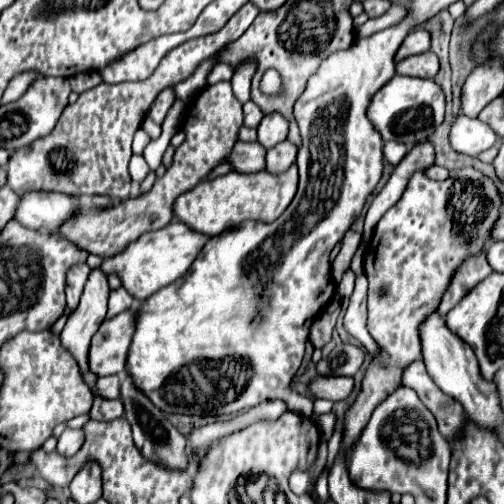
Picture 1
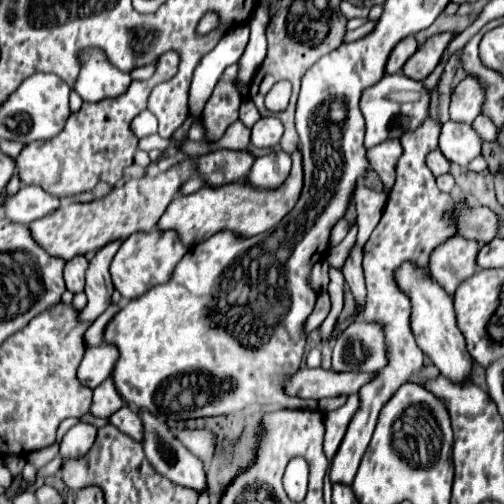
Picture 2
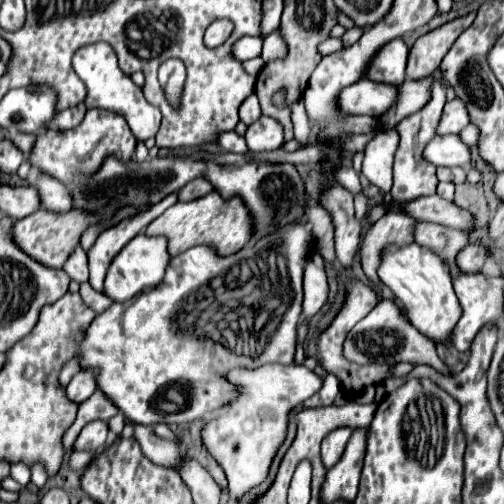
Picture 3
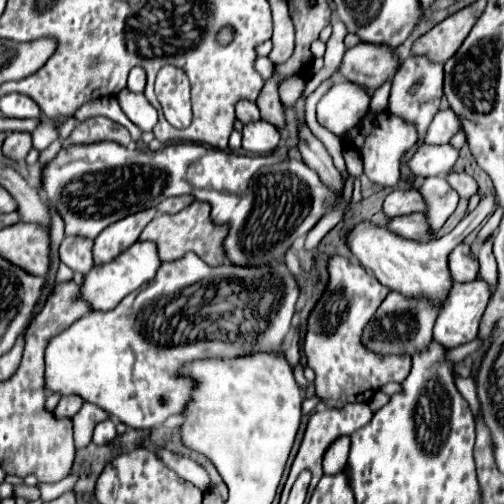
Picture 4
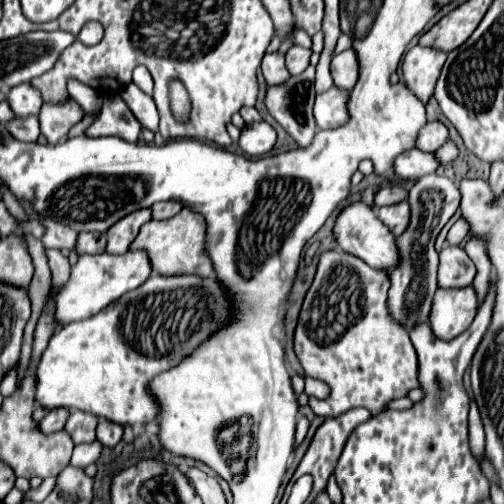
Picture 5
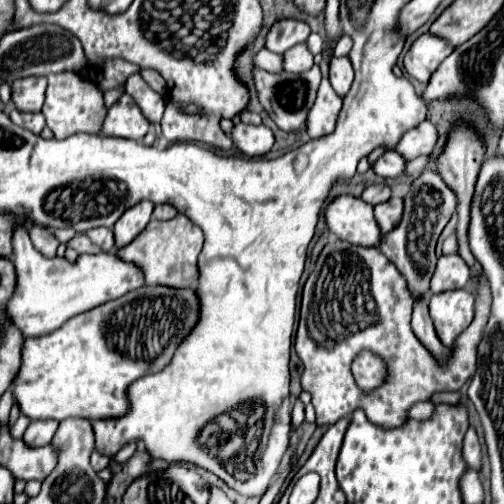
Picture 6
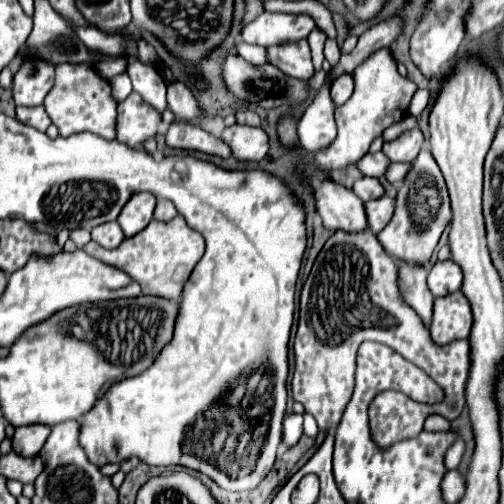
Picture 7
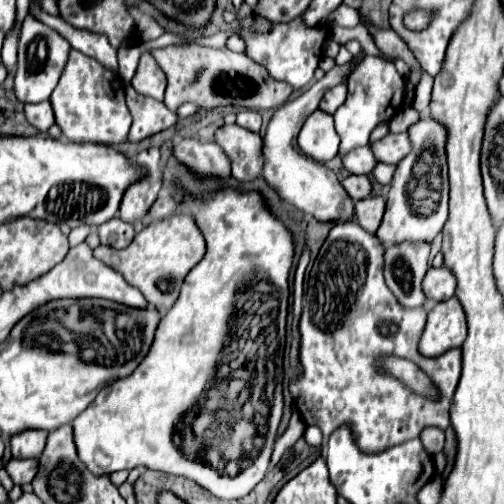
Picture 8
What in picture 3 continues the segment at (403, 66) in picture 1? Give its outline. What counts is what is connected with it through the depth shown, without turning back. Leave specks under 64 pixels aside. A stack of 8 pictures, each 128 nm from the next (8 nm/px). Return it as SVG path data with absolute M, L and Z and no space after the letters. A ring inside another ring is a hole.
M470 12L462 18L450 20L438 26L436 30L420 36L410 48L406 76L410 80L418 80L418 78L422 80L426 76L432 76L440 68L440 62L452 48L454 40L474 22L474 18L476 18L476 12Z

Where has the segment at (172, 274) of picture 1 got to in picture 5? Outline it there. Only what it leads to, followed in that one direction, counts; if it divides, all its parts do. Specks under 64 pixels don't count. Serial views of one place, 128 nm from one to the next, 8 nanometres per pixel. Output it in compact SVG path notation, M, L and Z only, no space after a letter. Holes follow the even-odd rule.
M126 252L120 256L114 254L82 254L78 262L70 268L70 278L60 288L50 288L48 298L54 298L54 322L66 326L76 320L84 320L86 316L94 316L114 300L118 300L124 292L130 292L146 282L152 268L148 264L146 252Z

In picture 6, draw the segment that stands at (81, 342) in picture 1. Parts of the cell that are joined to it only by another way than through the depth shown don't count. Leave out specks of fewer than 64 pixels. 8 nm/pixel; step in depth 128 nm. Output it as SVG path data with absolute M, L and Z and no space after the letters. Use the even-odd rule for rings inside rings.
M142 200L120 216L120 220L114 224L116 248L130 244L144 230L144 226L150 222L152 210L154 210L154 204L150 200Z

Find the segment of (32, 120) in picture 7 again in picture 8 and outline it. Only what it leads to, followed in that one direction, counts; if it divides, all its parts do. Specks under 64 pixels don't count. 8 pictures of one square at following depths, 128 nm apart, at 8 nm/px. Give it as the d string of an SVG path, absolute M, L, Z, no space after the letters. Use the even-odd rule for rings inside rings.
M44 100L38 104L26 104L24 110L28 116L28 122L32 126L36 126L42 134L46 134L48 128L54 124L54 110L52 110L50 100Z

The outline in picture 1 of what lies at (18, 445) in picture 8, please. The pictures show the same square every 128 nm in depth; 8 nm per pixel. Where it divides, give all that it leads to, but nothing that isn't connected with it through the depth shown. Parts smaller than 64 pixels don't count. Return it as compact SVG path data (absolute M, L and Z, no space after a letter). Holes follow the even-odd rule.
M126 310L116 318L102 322L102 328L94 334L88 352L90 372L96 376L110 376L126 370L124 356L128 356L134 316L134 310Z

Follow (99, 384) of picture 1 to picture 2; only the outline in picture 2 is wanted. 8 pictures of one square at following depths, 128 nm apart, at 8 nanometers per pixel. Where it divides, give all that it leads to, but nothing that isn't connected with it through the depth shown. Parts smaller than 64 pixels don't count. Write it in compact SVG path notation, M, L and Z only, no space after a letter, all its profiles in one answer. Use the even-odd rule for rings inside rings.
M104 380L96 390L94 390L94 398L92 398L92 406L90 406L90 414L96 418L108 418L112 416L116 410L120 410L124 406L124 400L120 400L120 396L116 396L116 390L112 388L112 380Z

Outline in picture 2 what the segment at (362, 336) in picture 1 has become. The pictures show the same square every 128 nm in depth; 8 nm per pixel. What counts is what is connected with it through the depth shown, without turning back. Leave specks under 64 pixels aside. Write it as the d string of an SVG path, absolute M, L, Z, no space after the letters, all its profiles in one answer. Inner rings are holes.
M358 244L352 246L352 250L342 266L342 274L344 274L346 282L350 284L350 290L356 298L356 306L364 308L366 292L364 292L364 274L362 274L362 248Z

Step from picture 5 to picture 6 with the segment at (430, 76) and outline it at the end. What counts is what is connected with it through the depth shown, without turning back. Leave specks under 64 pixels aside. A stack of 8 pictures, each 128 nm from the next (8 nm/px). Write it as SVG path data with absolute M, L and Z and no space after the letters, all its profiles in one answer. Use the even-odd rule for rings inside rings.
M422 34L406 52L404 66L410 76L416 80L430 80L434 70L442 64L442 60L454 52L454 46L450 46L446 40Z

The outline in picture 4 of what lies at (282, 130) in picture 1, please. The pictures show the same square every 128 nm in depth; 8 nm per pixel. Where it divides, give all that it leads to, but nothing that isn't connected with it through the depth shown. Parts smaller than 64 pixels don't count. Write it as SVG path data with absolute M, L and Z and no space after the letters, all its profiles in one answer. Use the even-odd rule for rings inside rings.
M266 120L250 122L242 130L242 148L246 152L254 152L254 154L272 152L278 146L278 140L280 140L280 134L276 126L272 126Z

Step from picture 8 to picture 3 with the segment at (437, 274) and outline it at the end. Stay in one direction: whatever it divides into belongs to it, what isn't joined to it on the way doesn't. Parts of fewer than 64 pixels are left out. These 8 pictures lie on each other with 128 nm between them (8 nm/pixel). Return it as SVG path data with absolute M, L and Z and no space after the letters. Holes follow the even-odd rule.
M468 244L464 246L456 256L456 266L464 274L476 274L482 270L482 264L488 258L488 250L480 244Z

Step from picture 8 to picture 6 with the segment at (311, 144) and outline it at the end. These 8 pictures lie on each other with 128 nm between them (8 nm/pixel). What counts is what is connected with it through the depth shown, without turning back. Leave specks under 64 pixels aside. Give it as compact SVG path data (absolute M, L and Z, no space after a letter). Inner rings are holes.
M324 78L320 84L320 90L318 90L318 98L316 98L316 102L310 108L308 118L306 118L308 138L316 140L316 138L330 134L334 130L340 108L342 108L342 98L336 96L330 82Z

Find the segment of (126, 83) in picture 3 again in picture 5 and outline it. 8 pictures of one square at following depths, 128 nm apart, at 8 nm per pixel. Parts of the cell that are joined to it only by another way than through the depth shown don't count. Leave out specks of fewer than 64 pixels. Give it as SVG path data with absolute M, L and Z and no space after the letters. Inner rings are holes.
M132 82L126 84L120 94L122 94L124 102L130 106L130 110L134 112L136 120L138 120L144 128L156 132L156 130L158 130L158 110L156 110L154 98L148 96L148 94L144 94L144 92L142 92L136 84L132 84Z

